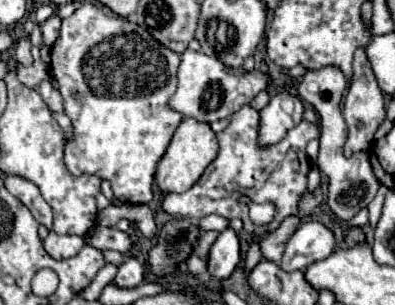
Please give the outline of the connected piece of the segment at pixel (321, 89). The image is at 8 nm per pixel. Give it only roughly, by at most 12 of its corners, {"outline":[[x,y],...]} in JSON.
{"outline":[[337,67],[307,71],[297,87],[321,119],[317,167],[327,205],[353,219],[377,195],[369,161],[343,157],[347,125]]}

